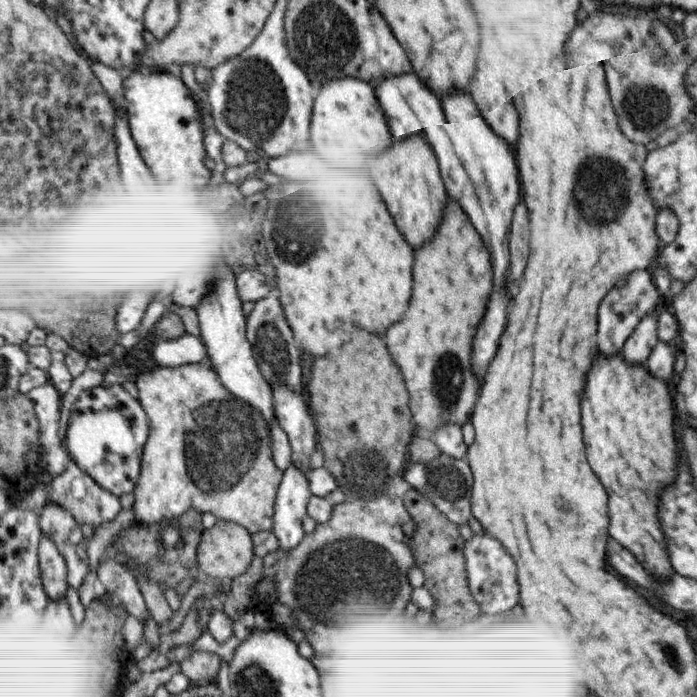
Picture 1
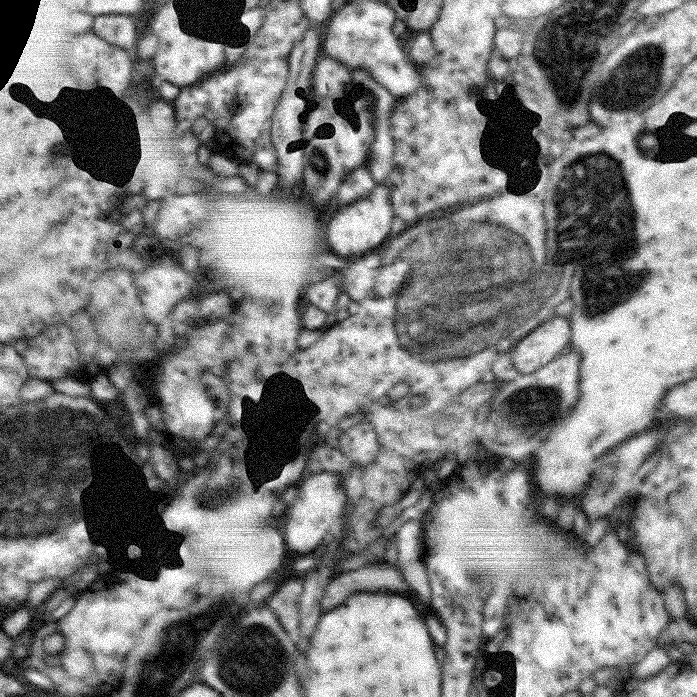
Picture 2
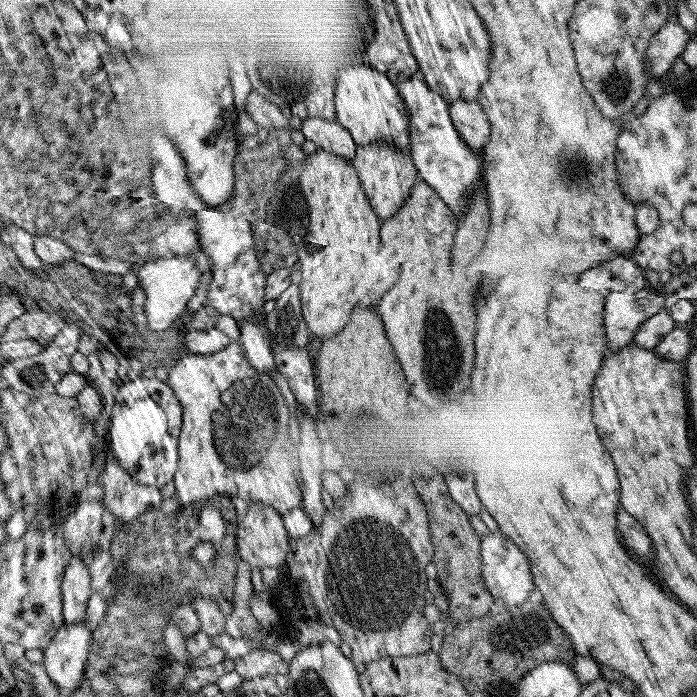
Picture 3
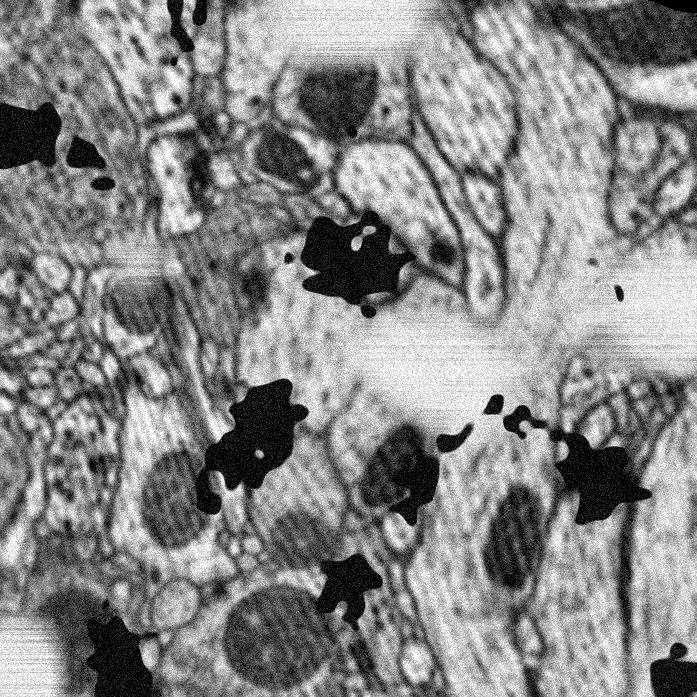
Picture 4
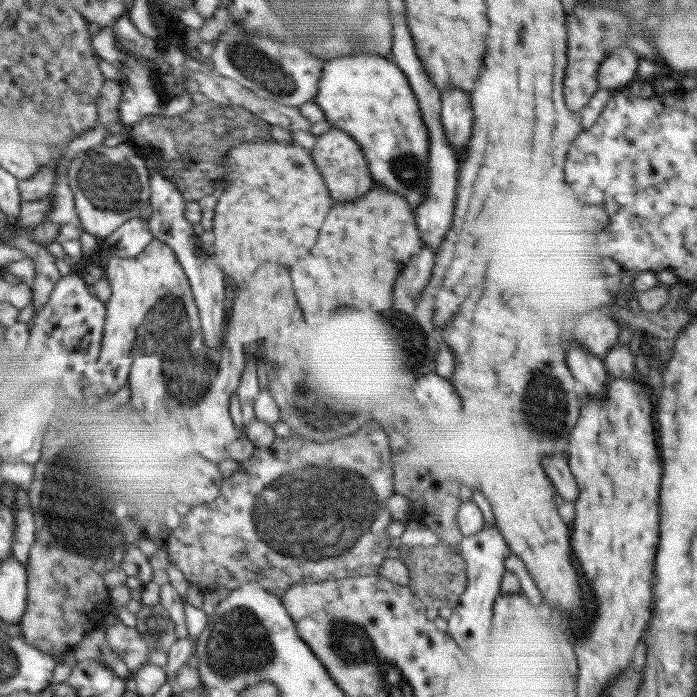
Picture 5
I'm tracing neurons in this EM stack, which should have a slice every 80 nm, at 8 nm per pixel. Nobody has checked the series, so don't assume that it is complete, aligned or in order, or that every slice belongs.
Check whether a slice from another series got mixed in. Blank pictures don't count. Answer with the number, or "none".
2

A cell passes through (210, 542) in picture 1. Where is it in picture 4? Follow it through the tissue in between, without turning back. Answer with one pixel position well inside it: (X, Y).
(177, 605)

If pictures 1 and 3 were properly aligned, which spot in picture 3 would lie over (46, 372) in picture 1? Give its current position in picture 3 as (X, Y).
(81, 377)

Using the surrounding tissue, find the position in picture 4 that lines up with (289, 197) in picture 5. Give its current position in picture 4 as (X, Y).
(321, 335)

